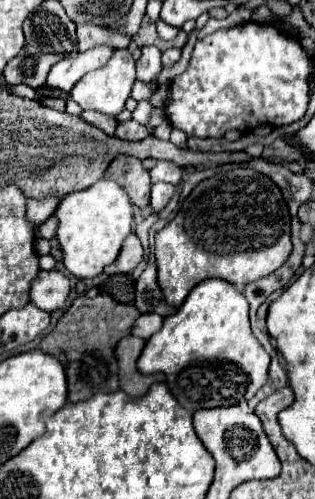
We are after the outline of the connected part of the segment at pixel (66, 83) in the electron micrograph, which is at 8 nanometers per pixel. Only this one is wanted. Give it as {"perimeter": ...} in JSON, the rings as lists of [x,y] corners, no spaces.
{"perimeter":[[[103,45],[103,47],[95,47],[95,49],[87,51],[87,53],[77,53],[73,57],[69,57],[69,59],[63,59],[61,63],[55,63],[51,67],[45,85],[49,89],[61,89],[61,91],[69,93],[73,89],[73,85],[83,75],[87,75],[93,69],[103,67],[109,61],[109,57],[113,55],[113,51],[115,49]]]}

